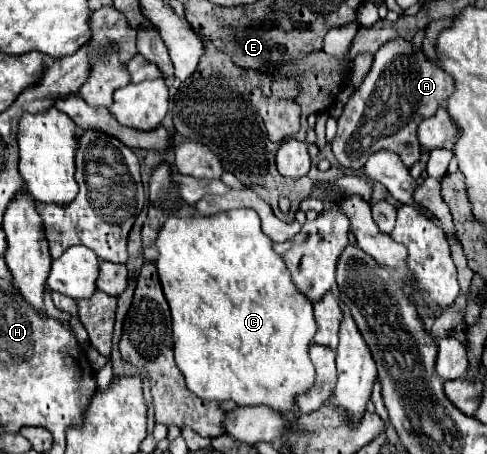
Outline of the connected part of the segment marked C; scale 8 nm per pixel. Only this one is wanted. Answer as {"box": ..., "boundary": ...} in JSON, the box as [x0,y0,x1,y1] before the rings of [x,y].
{"box":[157,208,315,414],"boundary":[[[237,208],[229,210],[227,214],[215,214],[211,218],[201,218],[201,216],[191,216],[191,218],[177,218],[171,216],[163,224],[159,236],[157,236],[157,248],[159,248],[159,258],[157,258],[157,272],[159,280],[165,292],[165,298],[171,308],[171,326],[173,326],[173,350],[175,350],[175,362],[179,370],[185,376],[187,388],[203,398],[203,400],[233,400],[237,406],[269,406],[271,410],[277,410],[279,414],[287,414],[295,410],[295,398],[299,394],[305,394],[313,382],[315,382],[315,368],[309,360],[307,348],[313,344],[315,336],[315,320],[313,320],[313,306],[311,300],[293,284],[291,274],[279,254],[273,252],[273,242],[263,234],[259,216],[255,210],[249,208]]]}

